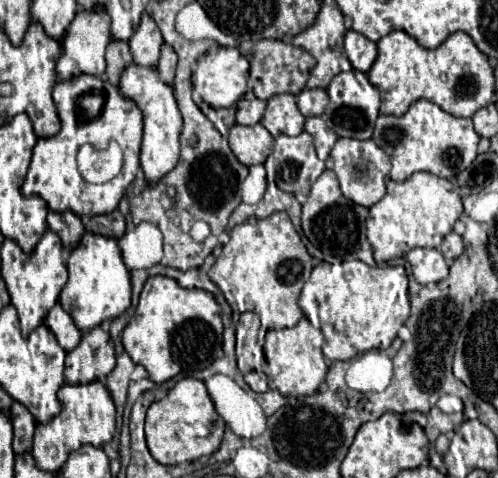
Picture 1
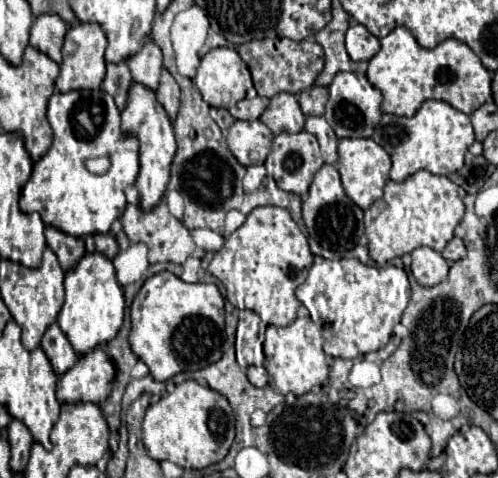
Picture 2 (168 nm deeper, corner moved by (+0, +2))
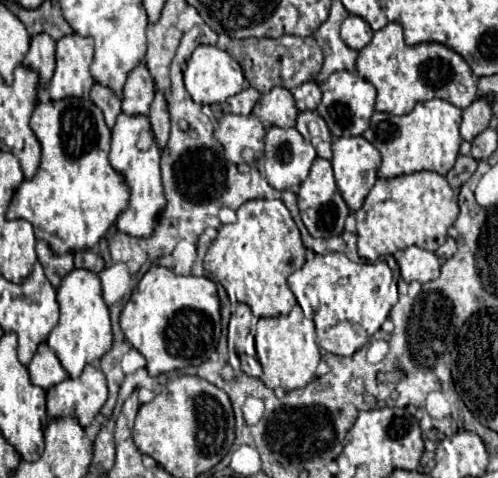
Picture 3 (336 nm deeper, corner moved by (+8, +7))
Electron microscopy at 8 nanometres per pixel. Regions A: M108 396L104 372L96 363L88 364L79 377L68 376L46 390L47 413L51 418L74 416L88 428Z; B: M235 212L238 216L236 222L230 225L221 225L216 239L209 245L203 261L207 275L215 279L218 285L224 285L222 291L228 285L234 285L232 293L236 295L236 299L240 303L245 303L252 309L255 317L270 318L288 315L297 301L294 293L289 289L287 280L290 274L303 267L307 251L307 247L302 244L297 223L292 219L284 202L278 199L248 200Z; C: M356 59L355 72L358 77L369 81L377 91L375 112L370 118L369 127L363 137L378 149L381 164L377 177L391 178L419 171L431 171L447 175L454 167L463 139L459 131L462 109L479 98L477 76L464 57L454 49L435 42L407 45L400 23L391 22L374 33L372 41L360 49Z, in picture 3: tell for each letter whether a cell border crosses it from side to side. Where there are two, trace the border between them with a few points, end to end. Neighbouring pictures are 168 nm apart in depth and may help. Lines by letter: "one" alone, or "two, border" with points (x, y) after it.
A: one
B: one
C: two, border (460, 110), (451, 102), (435, 97), (422, 100), (406, 114), (375, 111)

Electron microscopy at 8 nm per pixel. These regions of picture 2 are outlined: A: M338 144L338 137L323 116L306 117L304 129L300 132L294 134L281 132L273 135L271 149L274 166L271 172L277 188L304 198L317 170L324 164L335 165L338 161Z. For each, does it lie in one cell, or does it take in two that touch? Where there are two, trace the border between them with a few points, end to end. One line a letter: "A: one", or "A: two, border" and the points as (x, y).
A: two, border (303, 129), (317, 139), (322, 159), (325, 163)

